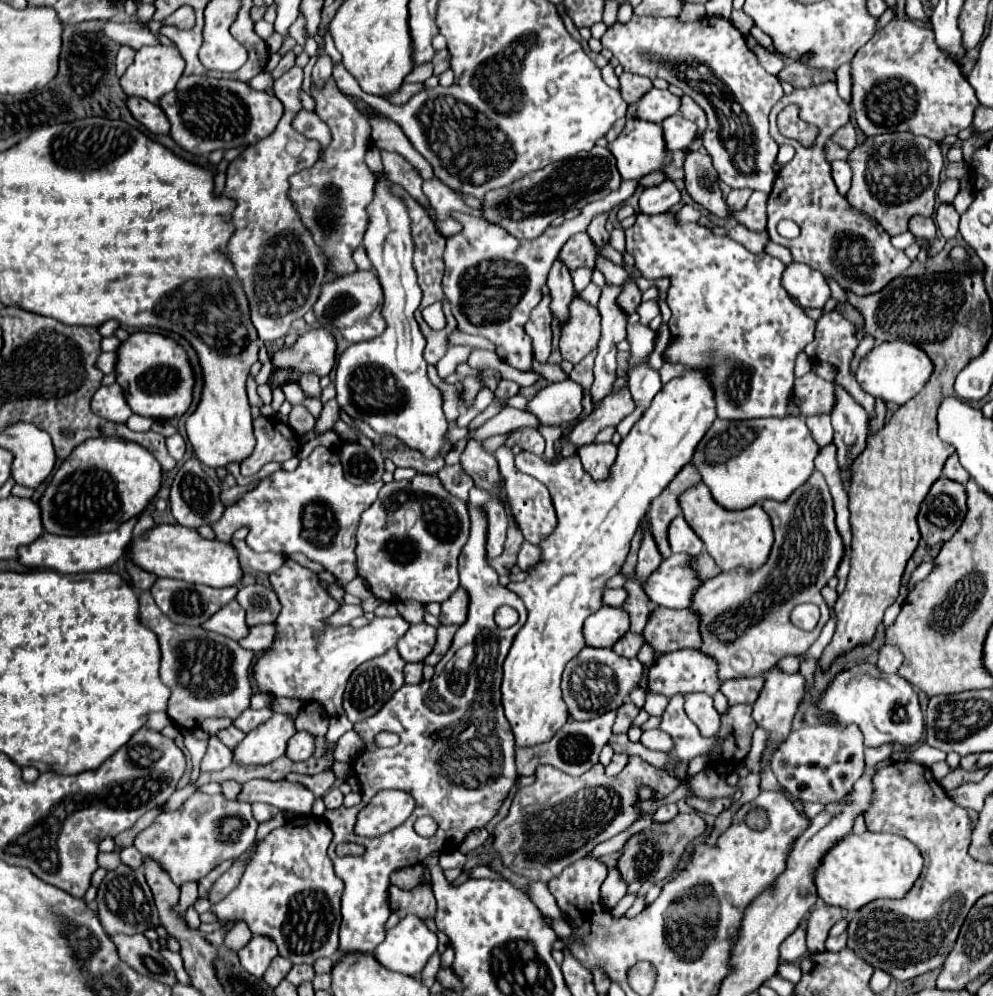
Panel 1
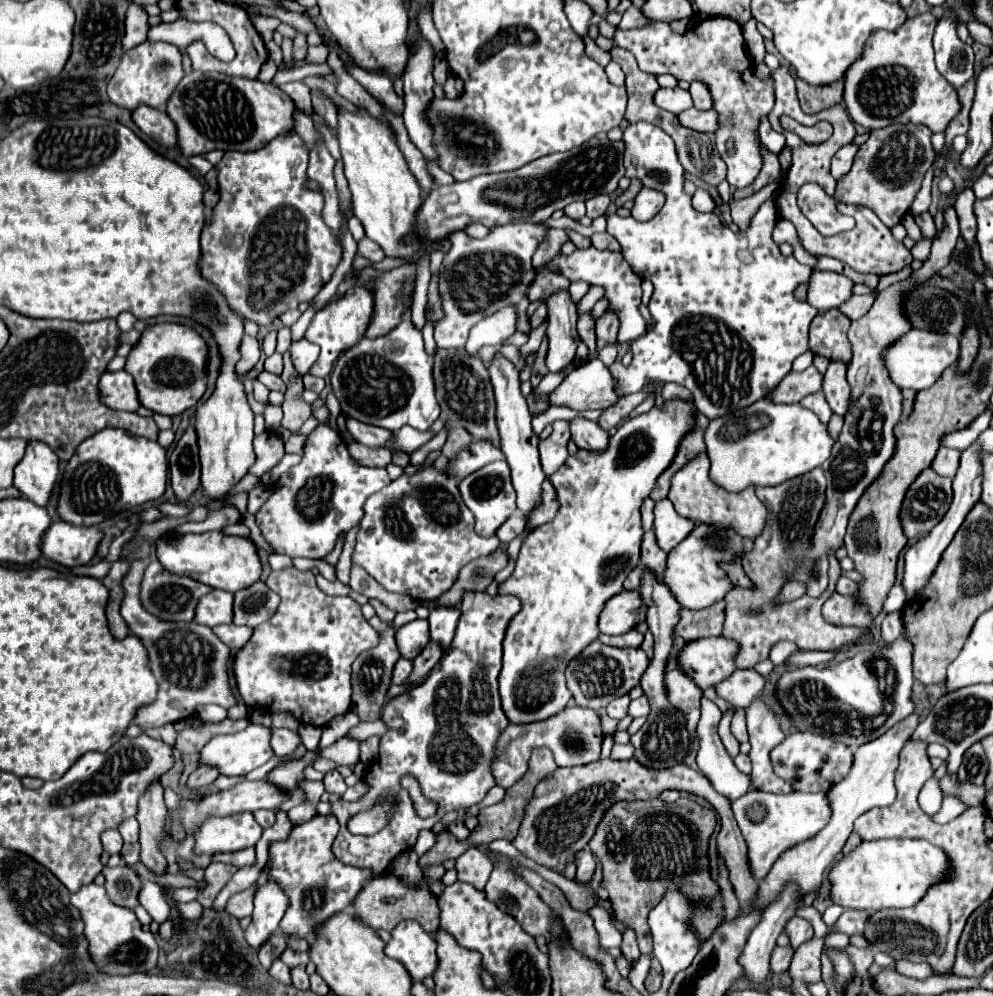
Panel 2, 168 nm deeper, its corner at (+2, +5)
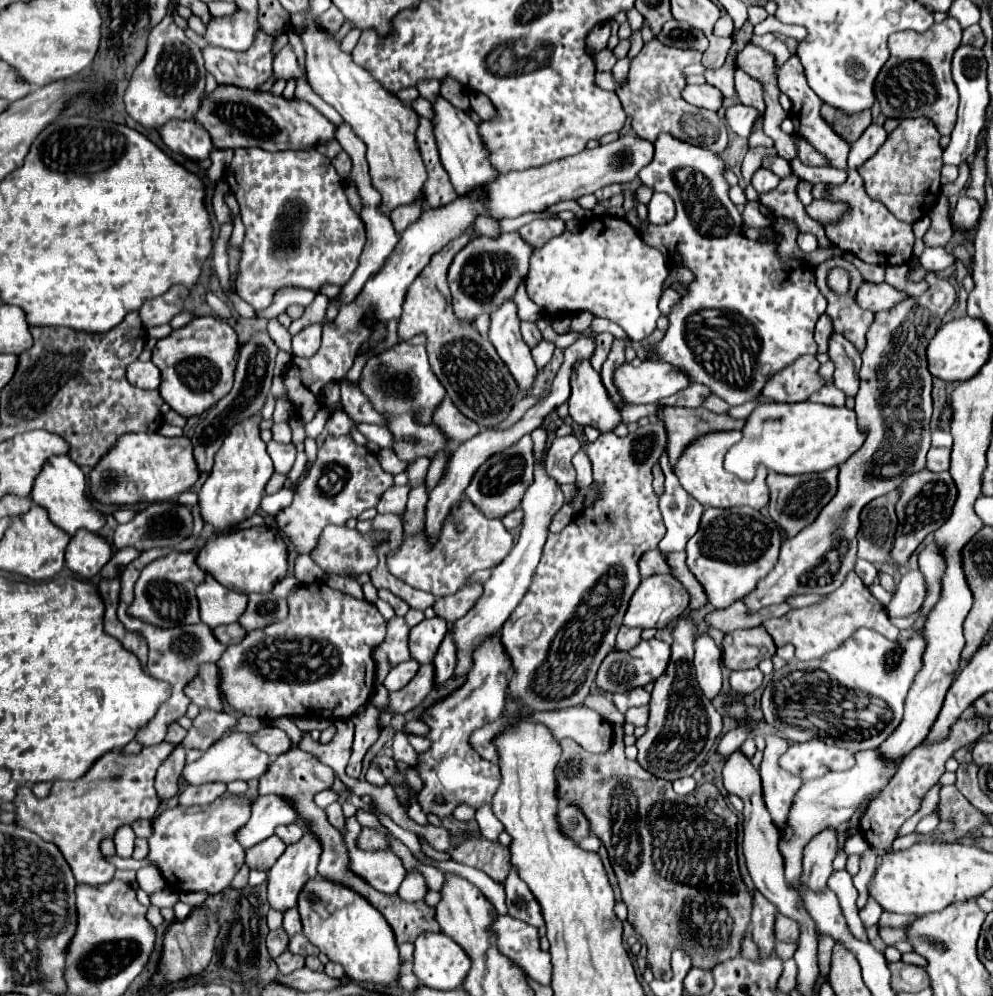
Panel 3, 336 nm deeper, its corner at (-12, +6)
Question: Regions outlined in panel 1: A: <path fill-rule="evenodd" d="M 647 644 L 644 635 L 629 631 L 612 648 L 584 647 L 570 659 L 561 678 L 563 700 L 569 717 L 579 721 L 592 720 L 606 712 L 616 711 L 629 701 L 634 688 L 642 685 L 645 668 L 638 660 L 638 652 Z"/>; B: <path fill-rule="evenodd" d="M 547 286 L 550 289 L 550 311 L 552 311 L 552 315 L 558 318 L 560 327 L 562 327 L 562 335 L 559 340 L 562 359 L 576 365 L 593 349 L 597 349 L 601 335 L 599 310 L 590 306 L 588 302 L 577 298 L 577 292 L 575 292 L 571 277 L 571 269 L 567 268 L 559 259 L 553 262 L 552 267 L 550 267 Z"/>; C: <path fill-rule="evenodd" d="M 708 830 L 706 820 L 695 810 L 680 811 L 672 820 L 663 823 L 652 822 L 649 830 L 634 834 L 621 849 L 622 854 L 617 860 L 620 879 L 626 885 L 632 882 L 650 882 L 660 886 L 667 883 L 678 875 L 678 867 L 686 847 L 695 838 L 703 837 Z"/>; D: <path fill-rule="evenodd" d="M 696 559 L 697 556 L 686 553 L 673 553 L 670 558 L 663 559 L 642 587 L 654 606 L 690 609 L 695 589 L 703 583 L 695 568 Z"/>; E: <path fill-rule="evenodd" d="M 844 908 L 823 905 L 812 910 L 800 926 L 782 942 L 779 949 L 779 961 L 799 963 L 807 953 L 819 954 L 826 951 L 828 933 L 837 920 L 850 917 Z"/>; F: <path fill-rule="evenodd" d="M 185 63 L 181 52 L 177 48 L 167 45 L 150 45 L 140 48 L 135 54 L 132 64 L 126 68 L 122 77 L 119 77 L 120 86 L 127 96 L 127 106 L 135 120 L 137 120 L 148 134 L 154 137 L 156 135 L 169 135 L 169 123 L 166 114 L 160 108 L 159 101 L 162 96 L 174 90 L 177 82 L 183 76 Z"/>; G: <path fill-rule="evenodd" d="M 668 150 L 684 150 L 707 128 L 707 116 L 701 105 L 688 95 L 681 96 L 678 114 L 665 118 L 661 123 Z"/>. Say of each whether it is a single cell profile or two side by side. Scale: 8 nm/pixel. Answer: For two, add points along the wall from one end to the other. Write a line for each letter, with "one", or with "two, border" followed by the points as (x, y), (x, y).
A: two, border (611, 649), (625, 657), (636, 657)
B: two, border (576, 296), (570, 302), (568, 309), (569, 317), (562, 327)
C: one
D: one
E: two, border (806, 918), (805, 946), (808, 952)
F: two, border (127, 97), (137, 96), (158, 103)
G: two, border (679, 113), (692, 120), (700, 133)

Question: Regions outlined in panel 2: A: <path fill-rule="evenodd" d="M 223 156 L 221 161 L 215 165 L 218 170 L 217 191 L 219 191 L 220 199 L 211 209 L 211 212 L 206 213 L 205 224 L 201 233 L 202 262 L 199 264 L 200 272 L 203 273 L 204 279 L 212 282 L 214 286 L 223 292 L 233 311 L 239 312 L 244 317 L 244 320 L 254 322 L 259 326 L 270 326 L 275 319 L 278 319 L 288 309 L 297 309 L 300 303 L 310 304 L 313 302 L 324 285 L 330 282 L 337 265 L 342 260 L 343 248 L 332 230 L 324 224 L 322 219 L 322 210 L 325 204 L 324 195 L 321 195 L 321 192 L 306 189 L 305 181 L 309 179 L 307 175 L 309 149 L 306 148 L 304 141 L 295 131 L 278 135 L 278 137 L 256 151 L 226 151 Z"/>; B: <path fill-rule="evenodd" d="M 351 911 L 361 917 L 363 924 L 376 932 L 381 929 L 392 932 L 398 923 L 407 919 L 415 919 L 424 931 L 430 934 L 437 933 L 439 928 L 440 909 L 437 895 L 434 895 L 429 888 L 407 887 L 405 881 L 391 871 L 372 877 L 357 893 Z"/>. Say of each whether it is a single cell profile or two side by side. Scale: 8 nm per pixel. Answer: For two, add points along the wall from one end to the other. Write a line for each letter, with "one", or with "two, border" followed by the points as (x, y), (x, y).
A: one
B: one

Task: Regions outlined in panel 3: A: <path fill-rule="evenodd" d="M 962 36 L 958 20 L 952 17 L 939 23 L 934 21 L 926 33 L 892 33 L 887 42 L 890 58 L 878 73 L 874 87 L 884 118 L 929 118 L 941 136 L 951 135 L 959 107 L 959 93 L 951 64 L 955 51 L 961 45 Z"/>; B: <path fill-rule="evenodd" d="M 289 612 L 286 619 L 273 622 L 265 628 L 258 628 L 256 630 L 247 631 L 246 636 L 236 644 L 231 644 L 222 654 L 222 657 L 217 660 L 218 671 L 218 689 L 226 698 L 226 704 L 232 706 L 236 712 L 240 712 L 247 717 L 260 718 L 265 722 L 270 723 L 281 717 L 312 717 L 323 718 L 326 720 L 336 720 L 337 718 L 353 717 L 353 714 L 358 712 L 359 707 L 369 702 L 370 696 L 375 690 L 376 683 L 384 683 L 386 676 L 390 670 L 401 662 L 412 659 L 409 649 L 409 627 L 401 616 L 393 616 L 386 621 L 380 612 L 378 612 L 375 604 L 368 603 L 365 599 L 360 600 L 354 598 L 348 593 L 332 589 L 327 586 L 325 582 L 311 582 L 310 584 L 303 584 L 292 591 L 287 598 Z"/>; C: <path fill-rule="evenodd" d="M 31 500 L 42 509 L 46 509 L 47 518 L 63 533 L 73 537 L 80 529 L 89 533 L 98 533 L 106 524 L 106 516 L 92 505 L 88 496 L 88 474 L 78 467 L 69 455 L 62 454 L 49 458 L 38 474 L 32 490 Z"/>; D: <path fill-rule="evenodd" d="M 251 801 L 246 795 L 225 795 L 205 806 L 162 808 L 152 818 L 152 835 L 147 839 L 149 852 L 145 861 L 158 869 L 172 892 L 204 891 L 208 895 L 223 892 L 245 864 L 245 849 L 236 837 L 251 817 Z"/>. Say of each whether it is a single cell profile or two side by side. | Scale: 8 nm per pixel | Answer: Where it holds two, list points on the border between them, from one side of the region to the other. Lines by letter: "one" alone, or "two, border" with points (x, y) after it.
A: one
B: two, border (387, 621), (385, 636), (372, 652), (372, 662), (375, 665), (374, 680), (376, 682)
C: one
D: one

